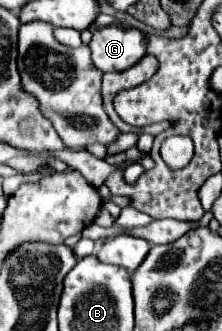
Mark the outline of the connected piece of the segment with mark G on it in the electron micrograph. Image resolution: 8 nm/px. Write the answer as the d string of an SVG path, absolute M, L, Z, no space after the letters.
M110 25L94 31L90 49L92 61L100 71L126 71L146 55L148 35L134 27L122 29Z

